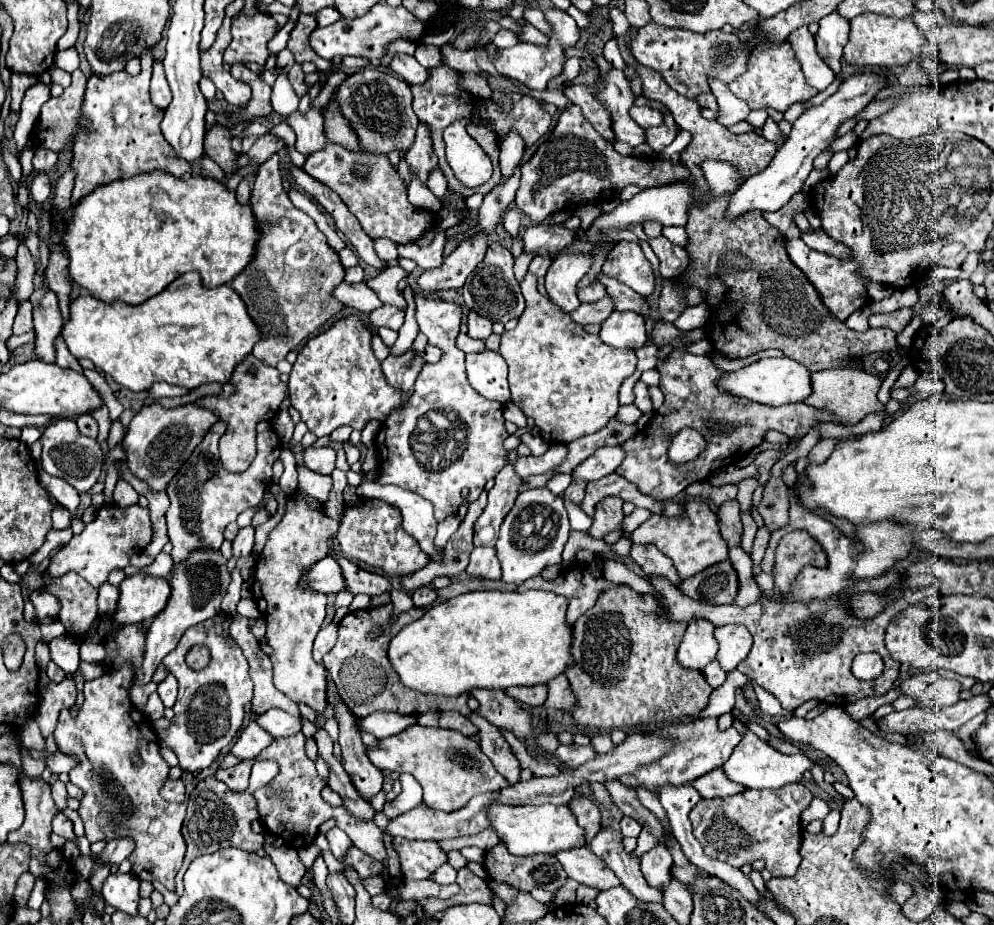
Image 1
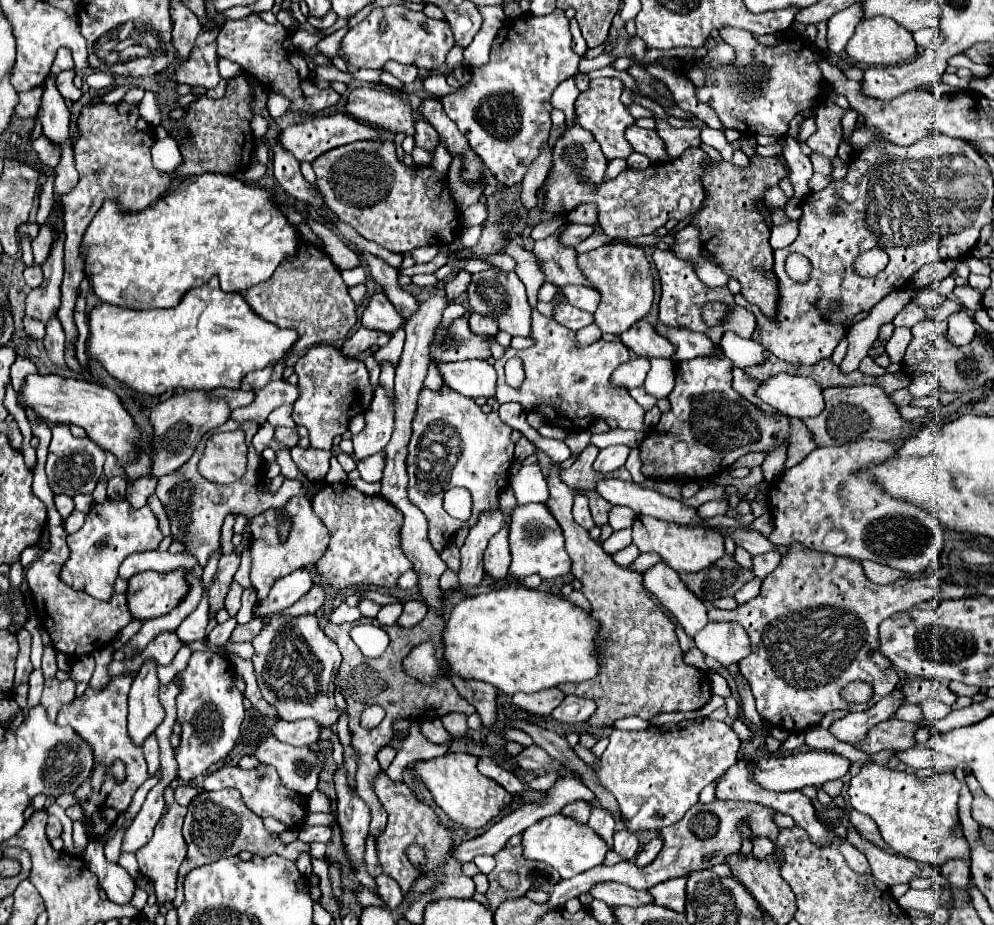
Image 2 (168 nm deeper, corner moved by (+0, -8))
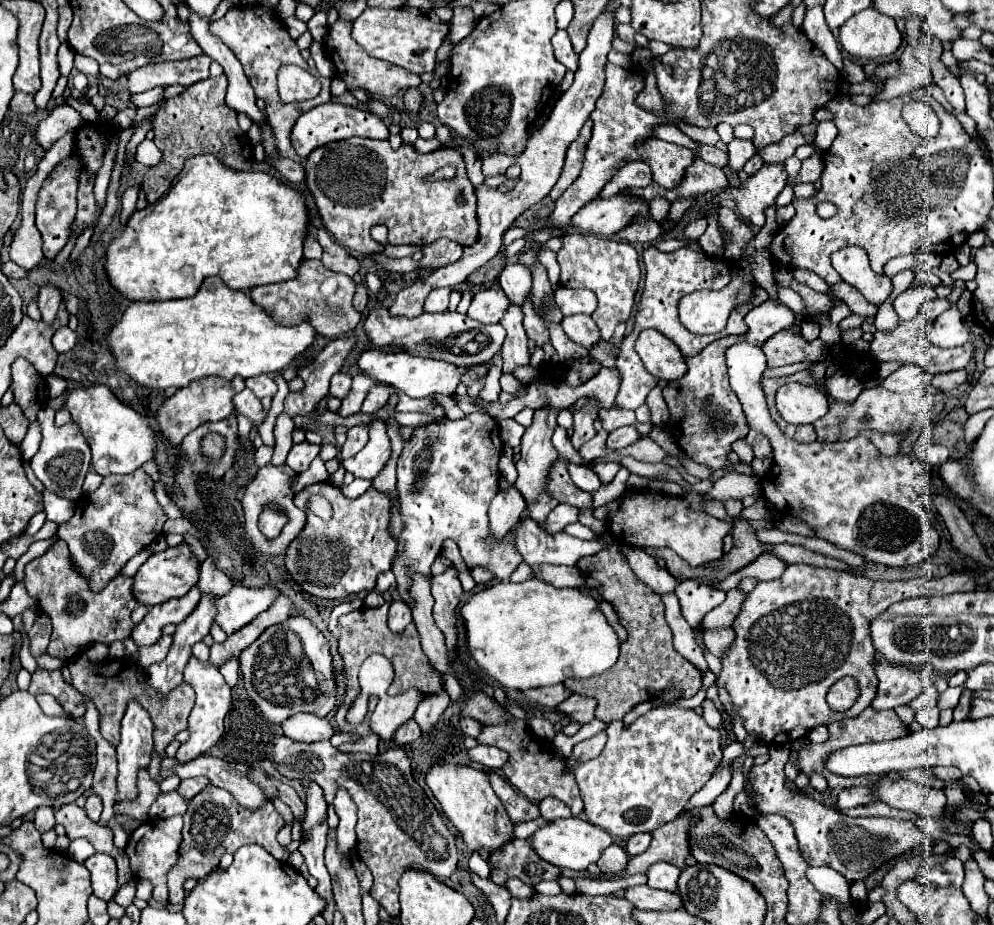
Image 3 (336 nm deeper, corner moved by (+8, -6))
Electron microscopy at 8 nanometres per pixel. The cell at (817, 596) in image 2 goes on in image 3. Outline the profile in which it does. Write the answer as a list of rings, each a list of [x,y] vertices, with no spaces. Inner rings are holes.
[[[790,564],[786,570],[784,570],[784,576],[778,578],[778,580],[770,580],[770,582],[758,582],[758,586],[744,598],[742,602],[742,608],[732,624],[734,632],[736,632],[736,640],[728,652],[728,656],[722,658],[722,674],[718,678],[718,682],[730,692],[730,698],[738,710],[738,714],[744,718],[744,726],[746,730],[752,730],[752,732],[758,732],[762,736],[762,742],[764,744],[770,744],[770,746],[778,746],[778,744],[786,744],[786,742],[794,742],[802,736],[806,736],[812,728],[824,724],[832,724],[832,722],[838,722],[838,720],[844,720],[844,718],[856,718],[862,710],[866,710],[876,694],[876,686],[878,686],[878,678],[876,678],[876,650],[872,646],[872,638],[868,634],[868,628],[870,628],[870,622],[882,614],[888,606],[900,602],[900,600],[906,600],[906,598],[914,598],[914,596],[940,596],[940,594],[950,594],[950,592],[966,592],[966,590],[974,590],[977,587],[977,574],[976,570],[965,569],[953,574],[948,574],[944,578],[910,578],[910,580],[868,580],[868,578],[860,578],[860,576],[854,576],[852,572],[848,570],[838,570],[838,568],[818,568],[818,566],[810,566],[810,564]],[[842,676],[852,676],[858,680],[860,684],[860,698],[856,700],[854,708],[848,710],[848,714],[842,714],[842,712],[834,712],[830,710],[830,706],[826,704],[826,692],[828,688],[840,680]]]

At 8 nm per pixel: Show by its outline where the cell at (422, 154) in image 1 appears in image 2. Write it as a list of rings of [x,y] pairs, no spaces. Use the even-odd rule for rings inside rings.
[[[416,120],[416,134],[414,134],[416,146],[424,148],[426,152],[434,154],[434,148],[438,144],[438,132],[426,122],[426,120]]]

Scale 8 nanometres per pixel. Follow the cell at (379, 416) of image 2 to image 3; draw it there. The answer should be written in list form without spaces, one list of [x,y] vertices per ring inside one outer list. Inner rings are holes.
[[[358,424],[358,426],[348,428],[346,436],[348,436],[346,444],[340,448],[342,460],[352,458],[358,450],[362,450],[366,446],[366,442],[368,442],[368,424]]]

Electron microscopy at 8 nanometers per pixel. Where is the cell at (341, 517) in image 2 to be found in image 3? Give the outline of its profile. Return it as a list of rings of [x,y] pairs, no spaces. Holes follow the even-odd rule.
[[[316,482],[298,492],[294,496],[294,504],[308,510],[308,520],[300,532],[300,538],[288,546],[286,568],[302,590],[318,598],[342,600],[358,592],[370,592],[378,574],[392,570],[396,542],[392,542],[392,536],[388,534],[388,496],[368,488],[360,498],[350,500],[340,488],[330,486],[328,482]],[[312,496],[324,496],[332,504],[332,520],[324,522],[306,508]]]

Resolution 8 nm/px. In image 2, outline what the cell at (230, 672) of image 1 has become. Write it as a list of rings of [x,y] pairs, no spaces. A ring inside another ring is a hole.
[[[192,652],[192,658],[182,678],[182,692],[178,694],[178,722],[182,726],[182,742],[176,748],[178,778],[190,782],[192,778],[204,774],[214,762],[226,758],[234,748],[240,724],[244,720],[242,694],[234,686],[232,664],[214,652]]]

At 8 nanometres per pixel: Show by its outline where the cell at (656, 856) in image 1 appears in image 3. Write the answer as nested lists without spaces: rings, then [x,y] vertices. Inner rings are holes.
[[[636,834],[634,838],[628,840],[626,852],[628,852],[630,856],[634,856],[634,854],[638,854],[638,852],[644,852],[648,846],[650,846],[650,834]]]

